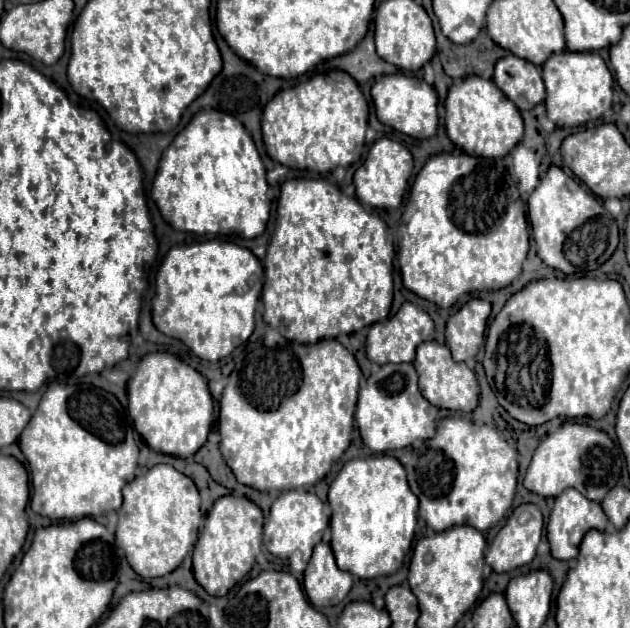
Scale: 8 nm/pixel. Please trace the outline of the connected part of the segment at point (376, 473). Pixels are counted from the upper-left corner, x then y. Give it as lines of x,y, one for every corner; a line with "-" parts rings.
373,454
369,458
355,458
349,460
335,482
329,488
329,506
333,510
331,514
331,548
337,560
337,566
341,570
347,570
359,578
377,578
377,576
389,576
395,574
405,554
412,548
413,534
417,526
417,510
419,500
415,494
411,494
411,488
407,486
407,476
403,464
389,456
389,454

